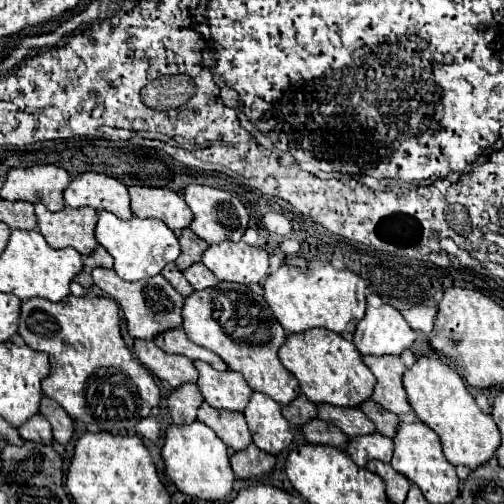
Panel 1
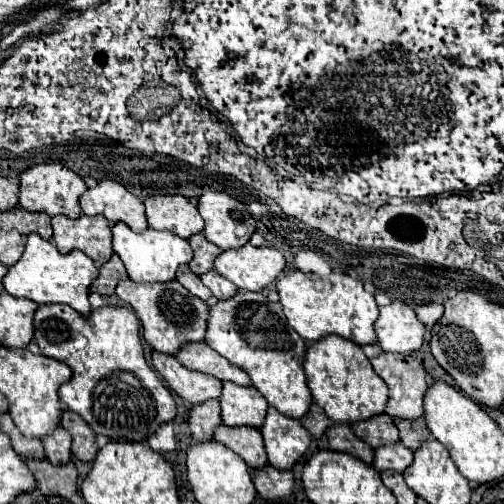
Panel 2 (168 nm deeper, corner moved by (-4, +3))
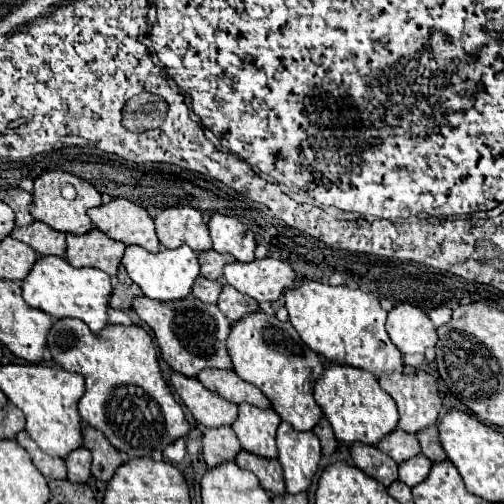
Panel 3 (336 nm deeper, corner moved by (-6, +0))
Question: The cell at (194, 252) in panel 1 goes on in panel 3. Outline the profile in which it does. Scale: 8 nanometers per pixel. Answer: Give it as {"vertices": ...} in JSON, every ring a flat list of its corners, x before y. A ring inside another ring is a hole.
{"vertices":[[208,250,208,252,200,252,198,260,200,260,200,274,208,280,218,280,222,278,224,266,234,262,236,258,230,254,218,254,214,250]]}

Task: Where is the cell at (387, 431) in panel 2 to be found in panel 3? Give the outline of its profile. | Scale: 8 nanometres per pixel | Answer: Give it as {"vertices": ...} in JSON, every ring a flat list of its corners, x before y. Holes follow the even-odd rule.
{"vertices":[[394,430,392,434,388,434,380,444,378,448,382,452,386,452,390,458,394,458,398,464,400,462,406,462,414,456,420,454,420,442,414,434,408,434,404,430]]}

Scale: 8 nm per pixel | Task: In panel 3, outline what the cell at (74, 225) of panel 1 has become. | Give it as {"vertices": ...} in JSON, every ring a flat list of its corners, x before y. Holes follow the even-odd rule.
{"vertices":[[92,230,84,236,66,234,66,260,74,268,98,268,110,276,118,274,126,246,110,240,104,232]]}

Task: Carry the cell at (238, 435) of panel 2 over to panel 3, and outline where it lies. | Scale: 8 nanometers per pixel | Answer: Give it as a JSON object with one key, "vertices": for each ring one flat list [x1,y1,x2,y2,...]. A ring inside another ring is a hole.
{"vertices":[[242,450,236,458,236,464,242,468,242,470,250,470,258,476,260,484,274,496,286,492,286,486,284,486,284,478,282,478,282,468,278,466,278,462,272,462,272,460,264,460,260,456,254,456,246,450]]}

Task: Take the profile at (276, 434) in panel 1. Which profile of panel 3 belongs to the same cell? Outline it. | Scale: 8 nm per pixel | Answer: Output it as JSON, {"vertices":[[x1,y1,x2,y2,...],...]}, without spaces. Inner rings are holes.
{"vertices":[[282,422,276,434,278,462,286,478,286,492,306,492,320,462,320,442,312,432,298,432,288,422]]}

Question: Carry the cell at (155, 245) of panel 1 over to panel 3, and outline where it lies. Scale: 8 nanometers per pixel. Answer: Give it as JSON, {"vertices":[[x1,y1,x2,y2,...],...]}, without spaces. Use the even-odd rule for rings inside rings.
{"vertices":[[128,246,122,264,126,266,128,276,142,288,144,296,158,300,158,302,172,302,182,300,192,294,194,280,200,276,200,264,196,258,196,252,188,246,180,246,176,250,168,250,162,246,160,252,150,254,142,250,140,246]]}

